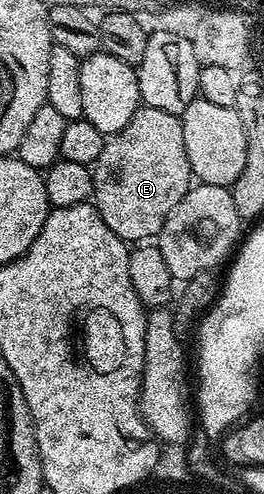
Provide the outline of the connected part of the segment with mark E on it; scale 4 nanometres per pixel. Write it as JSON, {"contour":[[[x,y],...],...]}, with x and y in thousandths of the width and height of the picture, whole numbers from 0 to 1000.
{"contour":[[[549,213],[496,233],[481,257],[424,271],[402,283],[375,322],[348,334],[352,395],[348,413],[367,433],[436,468],[436,476],[477,492],[549,492],[606,474],[617,451],[663,427],[663,419],[708,395],[723,381],[723,344],[708,322],[708,298],[693,289],[686,239],[667,229],[602,225]]]}

